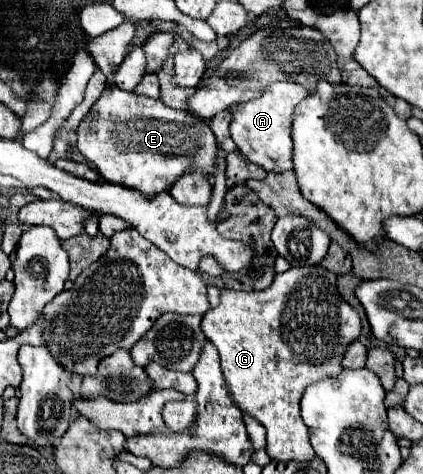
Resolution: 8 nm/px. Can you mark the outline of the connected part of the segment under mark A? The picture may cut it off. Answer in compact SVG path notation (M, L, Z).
M274 82L270 90L266 90L260 98L242 102L234 110L234 118L230 124L232 140L238 150L254 164L262 166L266 172L286 172L292 170L292 114L296 104L300 104L310 92L294 82Z

